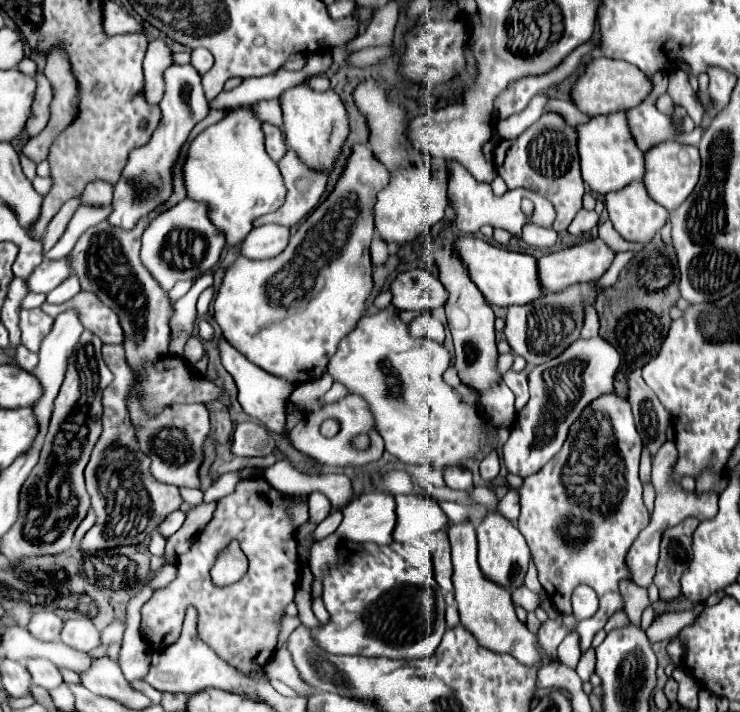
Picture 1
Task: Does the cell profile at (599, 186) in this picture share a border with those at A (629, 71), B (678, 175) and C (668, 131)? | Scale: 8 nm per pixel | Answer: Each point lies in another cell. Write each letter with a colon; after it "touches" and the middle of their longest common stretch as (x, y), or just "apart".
A: touches (608, 114)
B: touches (644, 166)
C: touches (631, 133)

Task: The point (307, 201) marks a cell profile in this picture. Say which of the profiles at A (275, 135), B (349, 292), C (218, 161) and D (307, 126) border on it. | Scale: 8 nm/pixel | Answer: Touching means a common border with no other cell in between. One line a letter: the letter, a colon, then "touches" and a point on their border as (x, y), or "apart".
A: touches (282, 156)
B: touches (306, 216)
C: touches (284, 196)
D: touches (305, 163)

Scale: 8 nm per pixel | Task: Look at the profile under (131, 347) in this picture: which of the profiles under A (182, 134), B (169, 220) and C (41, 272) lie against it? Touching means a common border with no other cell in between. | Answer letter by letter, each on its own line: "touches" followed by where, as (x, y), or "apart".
A: touches (124, 228)
B: touches (147, 267)
C: touches (69, 264)

